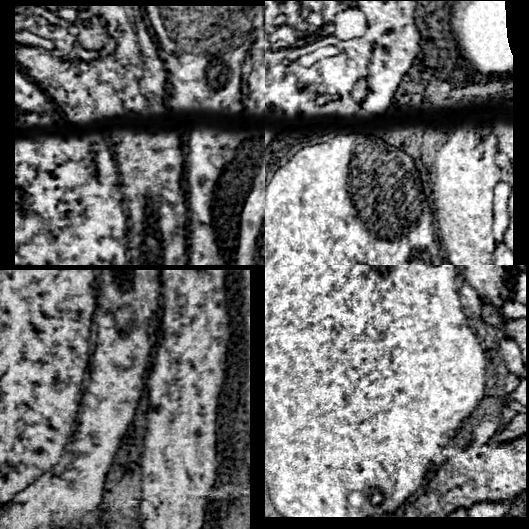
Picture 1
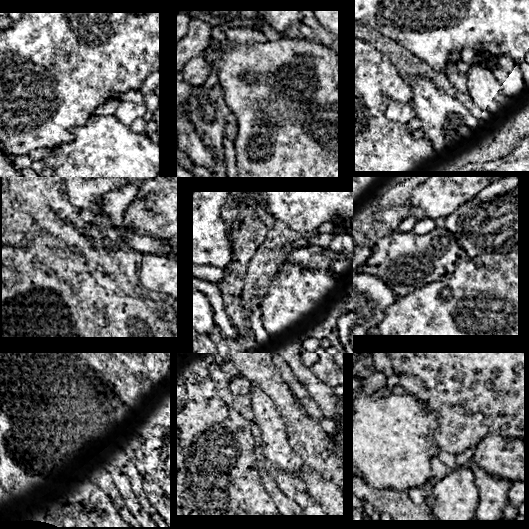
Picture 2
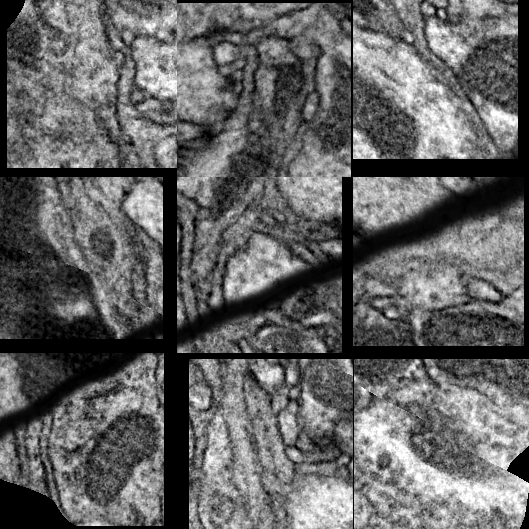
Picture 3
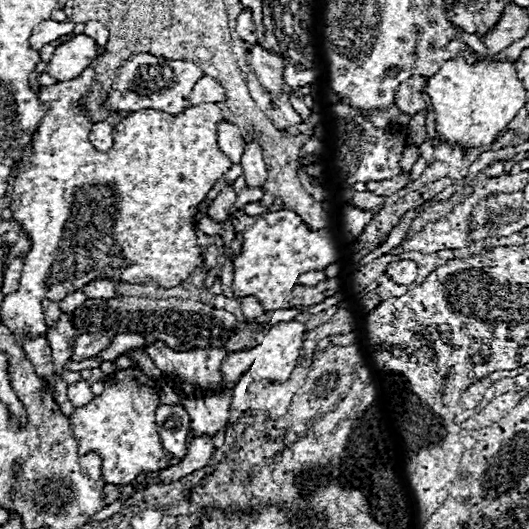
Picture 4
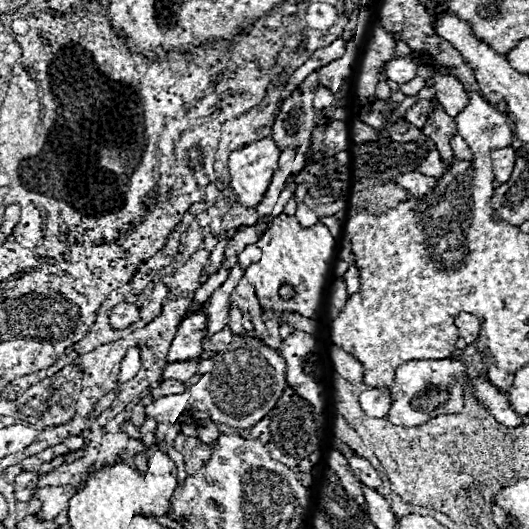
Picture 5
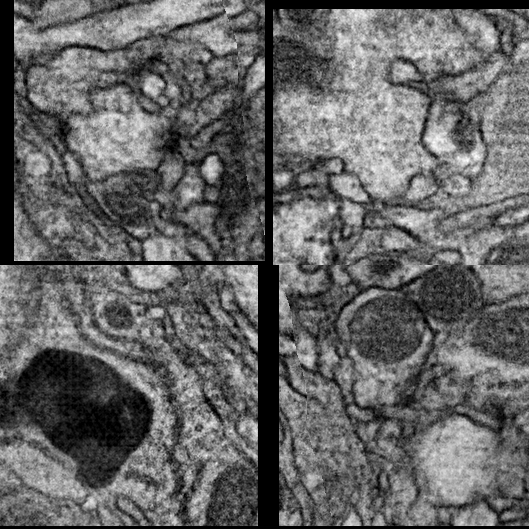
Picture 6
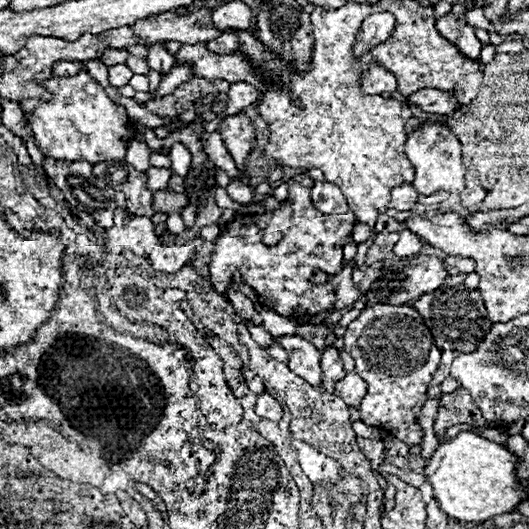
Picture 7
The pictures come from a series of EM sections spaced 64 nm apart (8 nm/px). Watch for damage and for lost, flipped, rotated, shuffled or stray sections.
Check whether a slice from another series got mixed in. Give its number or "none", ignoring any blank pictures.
1

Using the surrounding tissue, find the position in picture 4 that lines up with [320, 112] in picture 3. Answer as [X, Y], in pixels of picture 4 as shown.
[100, 280]

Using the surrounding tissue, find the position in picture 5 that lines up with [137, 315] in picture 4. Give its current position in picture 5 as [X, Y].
[377, 167]

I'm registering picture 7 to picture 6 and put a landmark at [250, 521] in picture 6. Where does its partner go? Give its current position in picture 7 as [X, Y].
[269, 504]

